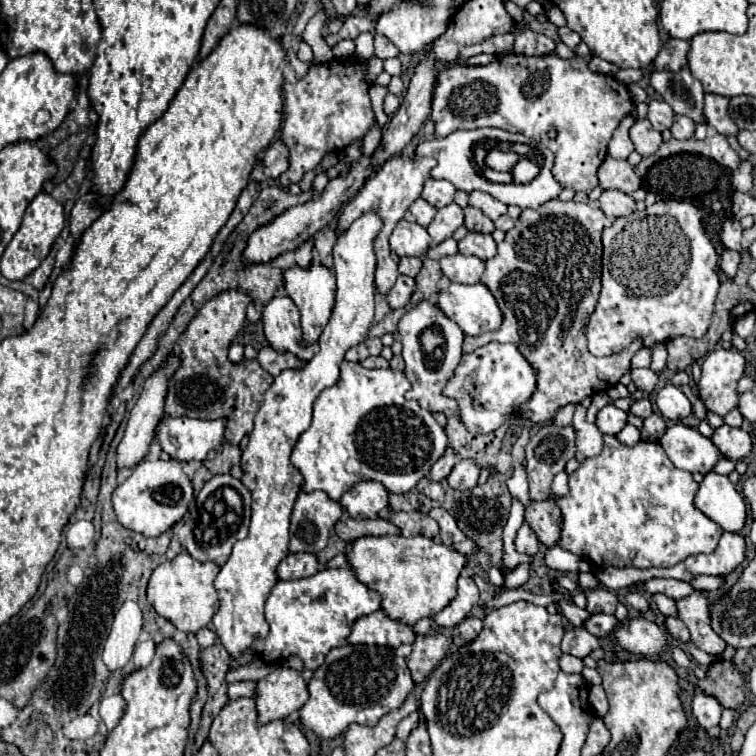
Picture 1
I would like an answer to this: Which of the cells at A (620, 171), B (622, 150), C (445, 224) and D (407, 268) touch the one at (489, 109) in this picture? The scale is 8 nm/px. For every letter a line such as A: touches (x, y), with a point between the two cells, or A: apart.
A: touches (598, 170)
B: touches (614, 132)
C: apart
D: apart

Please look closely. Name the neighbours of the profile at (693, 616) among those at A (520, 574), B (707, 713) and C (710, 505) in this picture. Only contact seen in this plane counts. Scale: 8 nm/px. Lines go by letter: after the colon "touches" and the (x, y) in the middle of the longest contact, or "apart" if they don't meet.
A: apart
B: apart
C: apart

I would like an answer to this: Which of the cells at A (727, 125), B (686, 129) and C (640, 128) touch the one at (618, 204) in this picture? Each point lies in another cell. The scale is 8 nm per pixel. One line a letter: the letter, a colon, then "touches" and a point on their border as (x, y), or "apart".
A: apart
B: apart
C: apart

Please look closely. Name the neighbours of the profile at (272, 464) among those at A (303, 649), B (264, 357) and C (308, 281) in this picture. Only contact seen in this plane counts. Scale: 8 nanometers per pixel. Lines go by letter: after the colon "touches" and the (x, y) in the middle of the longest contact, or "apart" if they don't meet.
A: touches (265, 618)
B: touches (287, 369)
C: touches (332, 306)

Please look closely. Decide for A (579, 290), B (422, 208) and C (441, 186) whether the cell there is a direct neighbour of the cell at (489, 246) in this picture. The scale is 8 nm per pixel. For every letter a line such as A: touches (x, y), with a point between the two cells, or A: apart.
A: touches (494, 254)
B: apart
C: apart

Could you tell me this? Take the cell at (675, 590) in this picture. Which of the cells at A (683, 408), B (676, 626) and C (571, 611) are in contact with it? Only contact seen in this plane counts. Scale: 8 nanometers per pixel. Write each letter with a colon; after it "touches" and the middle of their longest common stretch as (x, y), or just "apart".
A: apart
B: apart
C: apart

